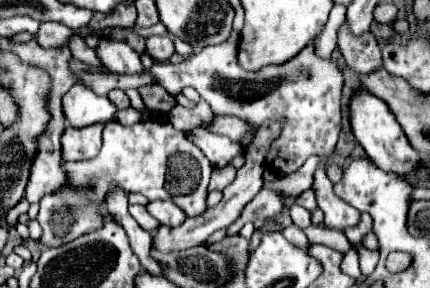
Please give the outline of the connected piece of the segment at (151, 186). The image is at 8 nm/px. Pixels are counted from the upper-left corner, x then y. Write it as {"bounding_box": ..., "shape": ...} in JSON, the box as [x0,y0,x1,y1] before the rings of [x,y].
{"bounding_box":[37,117,213,247],"shape":[[[155,117],[155,119],[139,121],[131,127],[123,127],[119,121],[105,123],[103,147],[101,147],[99,155],[93,159],[87,159],[87,161],[63,163],[63,171],[67,177],[65,185],[61,185],[57,191],[53,191],[41,199],[41,209],[37,215],[37,221],[43,229],[39,243],[45,247],[65,245],[89,231],[103,227],[103,223],[107,219],[103,195],[109,193],[113,183],[117,187],[121,187],[125,193],[141,193],[149,201],[153,201],[153,199],[173,201],[177,207],[183,209],[183,213],[187,217],[197,217],[199,213],[203,213],[203,209],[207,209],[205,199],[207,199],[207,185],[209,185],[209,177],[213,173],[213,167],[211,167],[209,159],[203,155],[203,151],[195,143],[191,143],[183,131],[177,131],[169,121],[161,121]]]}

